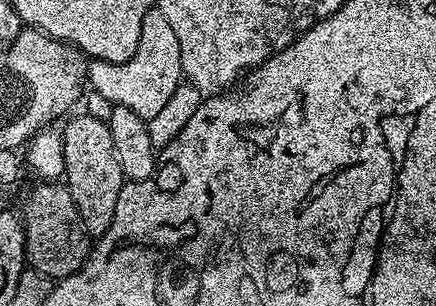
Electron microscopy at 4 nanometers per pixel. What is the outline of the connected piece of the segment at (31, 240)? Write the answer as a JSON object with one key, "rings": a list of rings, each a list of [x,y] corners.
{"rings":[[[38,182],[22,204],[20,219],[26,232],[26,258],[29,267],[51,278],[71,276],[79,272],[92,247],[91,237],[86,235],[72,202],[72,194],[58,182]]]}

